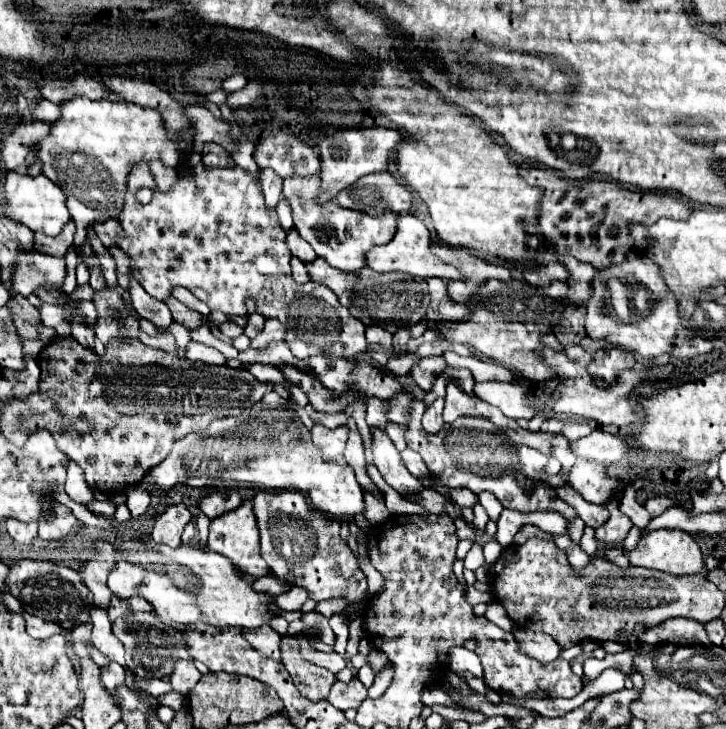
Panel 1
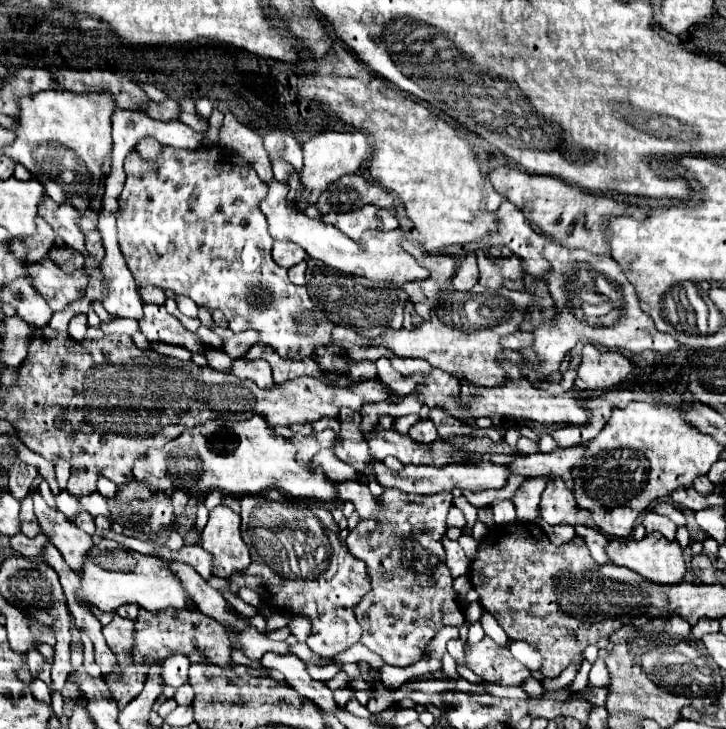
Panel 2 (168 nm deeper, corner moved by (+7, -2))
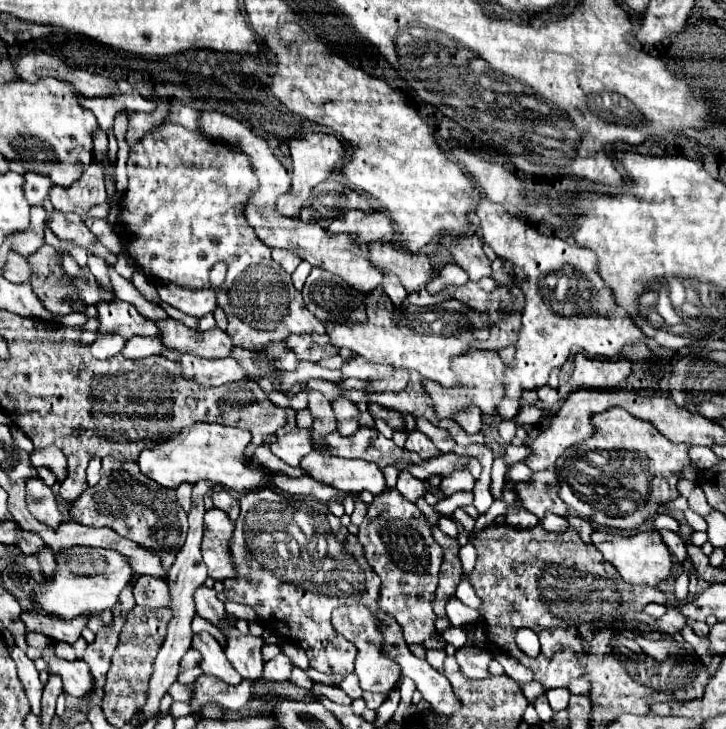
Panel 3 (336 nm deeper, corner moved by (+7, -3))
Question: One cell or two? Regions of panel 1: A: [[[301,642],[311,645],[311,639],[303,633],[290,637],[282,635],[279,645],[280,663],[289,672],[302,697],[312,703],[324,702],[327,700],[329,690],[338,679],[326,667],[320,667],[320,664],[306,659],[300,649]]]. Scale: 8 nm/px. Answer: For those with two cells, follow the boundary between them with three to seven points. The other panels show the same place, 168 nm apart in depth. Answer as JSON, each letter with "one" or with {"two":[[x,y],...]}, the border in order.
{"A":"one"}

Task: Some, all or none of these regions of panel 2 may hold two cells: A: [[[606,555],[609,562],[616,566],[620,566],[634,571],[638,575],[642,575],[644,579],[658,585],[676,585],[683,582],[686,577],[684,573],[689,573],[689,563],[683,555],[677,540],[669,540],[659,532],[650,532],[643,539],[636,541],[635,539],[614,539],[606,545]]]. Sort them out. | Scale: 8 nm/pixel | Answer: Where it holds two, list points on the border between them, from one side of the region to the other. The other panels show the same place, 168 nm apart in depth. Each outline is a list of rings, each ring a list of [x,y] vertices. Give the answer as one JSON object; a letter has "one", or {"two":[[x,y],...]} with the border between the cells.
{"A":"one"}

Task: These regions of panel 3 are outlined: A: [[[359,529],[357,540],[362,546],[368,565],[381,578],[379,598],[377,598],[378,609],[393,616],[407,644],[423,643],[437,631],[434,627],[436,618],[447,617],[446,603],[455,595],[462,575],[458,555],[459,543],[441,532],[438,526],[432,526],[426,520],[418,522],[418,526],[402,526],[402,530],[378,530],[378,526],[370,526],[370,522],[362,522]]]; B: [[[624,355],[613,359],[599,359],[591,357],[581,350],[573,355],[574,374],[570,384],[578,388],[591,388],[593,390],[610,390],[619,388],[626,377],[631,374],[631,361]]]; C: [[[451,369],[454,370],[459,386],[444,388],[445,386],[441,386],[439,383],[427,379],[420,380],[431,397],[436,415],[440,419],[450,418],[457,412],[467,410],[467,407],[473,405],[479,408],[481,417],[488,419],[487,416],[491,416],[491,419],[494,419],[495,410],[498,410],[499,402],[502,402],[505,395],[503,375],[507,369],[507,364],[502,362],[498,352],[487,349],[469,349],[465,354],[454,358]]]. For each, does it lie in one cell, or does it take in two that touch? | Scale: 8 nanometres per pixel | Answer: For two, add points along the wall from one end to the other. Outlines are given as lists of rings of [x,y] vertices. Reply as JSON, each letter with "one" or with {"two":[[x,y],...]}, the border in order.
{"A":{"two":[[433,526],[433,538],[442,549],[433,603],[433,612],[437,616]]},"B":"one","C":"one"}

